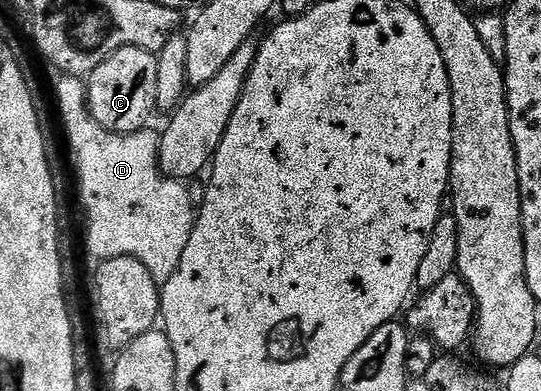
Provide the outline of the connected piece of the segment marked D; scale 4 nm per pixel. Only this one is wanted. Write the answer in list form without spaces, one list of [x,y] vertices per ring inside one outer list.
[[[62,76],[58,82],[58,114],[74,153],[74,166],[78,169],[78,186],[82,189],[82,206],[86,209],[86,250],[92,256],[119,258],[128,256],[140,260],[158,283],[170,279],[180,268],[180,256],[188,248],[196,217],[196,202],[185,181],[163,174],[158,166],[159,131],[153,128],[137,130],[131,134],[117,134],[104,128],[92,116],[86,99],[86,82],[78,76]]]

